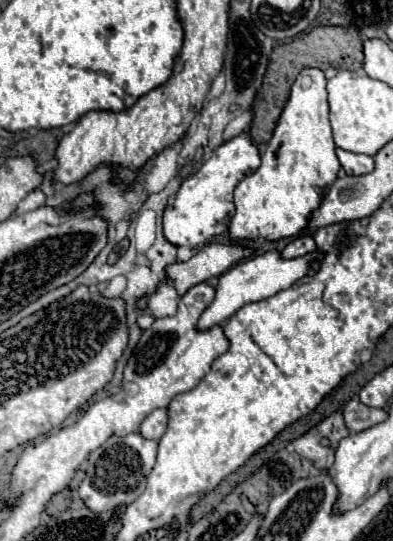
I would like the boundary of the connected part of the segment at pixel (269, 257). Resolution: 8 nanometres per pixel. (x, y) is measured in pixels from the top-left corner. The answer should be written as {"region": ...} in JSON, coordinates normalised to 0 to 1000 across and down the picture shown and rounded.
{"region":[[[679,464],[669,471],[649,471],[639,479],[623,479],[608,490],[588,494],[583,501],[573,501],[557,512],[552,545],[547,545],[542,560],[527,567],[527,575],[511,582],[506,608],[532,608],[547,597],[567,597],[588,582],[598,582],[598,575],[608,567],[618,567],[628,560],[644,560],[644,556],[659,556],[659,553],[679,553],[679,549],[740,530],[756,516],[766,516],[781,505],[786,486],[791,482],[812,482],[812,479],[817,479],[812,464],[796,464],[791,471],[771,471],[761,479],[735,479],[735,482],[730,479],[710,479],[710,464]]]}

